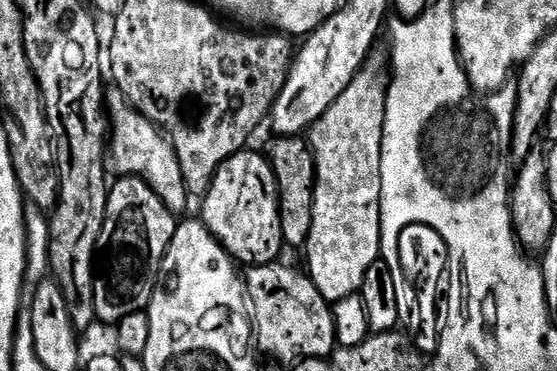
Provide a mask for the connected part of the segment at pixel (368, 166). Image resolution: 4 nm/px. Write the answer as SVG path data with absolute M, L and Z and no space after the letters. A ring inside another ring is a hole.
M373 52L364 62L364 68L356 78L334 99L334 103L317 119L310 130L312 158L316 160L316 190L312 207L312 226L306 252L308 252L307 276L318 287L318 291L330 303L341 301L361 292L366 271L381 260L382 222L380 220L380 160L384 142L384 112L388 98L388 81L380 78L386 73L386 57Z

